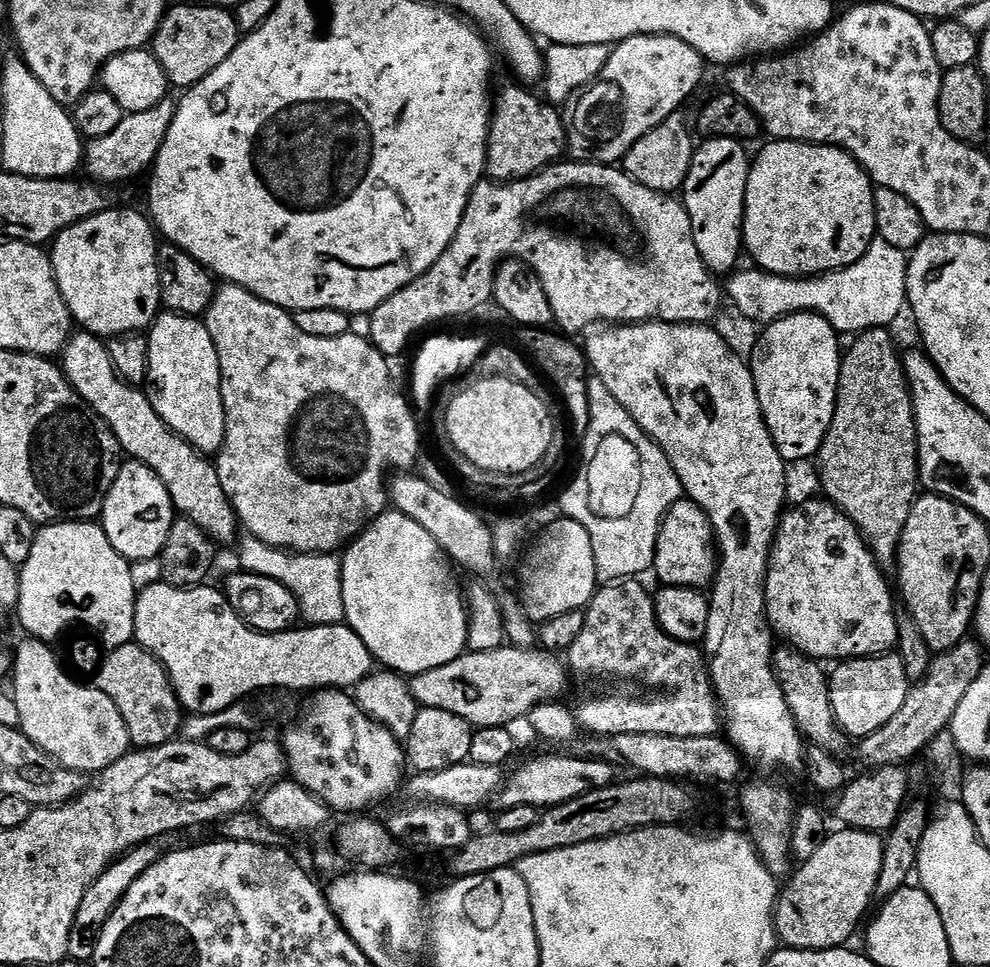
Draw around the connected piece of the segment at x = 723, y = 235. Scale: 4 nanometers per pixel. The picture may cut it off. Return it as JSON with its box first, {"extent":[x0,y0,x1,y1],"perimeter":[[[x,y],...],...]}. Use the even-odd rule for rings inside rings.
{"extent":[682,138,750,274],"perimeter":[[[708,138],[703,141],[705,144],[695,149],[692,154],[692,165],[688,171],[688,177],[682,189],[682,203],[684,209],[688,212],[690,218],[690,226],[692,227],[692,237],[694,238],[694,246],[698,246],[698,254],[702,258],[702,262],[711,270],[713,274],[728,274],[737,267],[736,263],[740,260],[740,252],[742,256],[742,249],[744,248],[744,199],[746,198],[746,182],[748,181],[748,170],[750,167],[750,152],[748,152],[743,143],[738,140],[731,140],[730,138]]]}

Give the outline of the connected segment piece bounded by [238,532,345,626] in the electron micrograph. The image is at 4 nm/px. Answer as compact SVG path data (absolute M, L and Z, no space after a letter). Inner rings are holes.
M243 533L238 540L239 567L254 575L266 576L290 590L300 604L300 615L309 625L343 624L341 561L332 554L293 552L274 548L252 533ZM336 559L336 560L335 560ZM308 619L308 620L306 620Z

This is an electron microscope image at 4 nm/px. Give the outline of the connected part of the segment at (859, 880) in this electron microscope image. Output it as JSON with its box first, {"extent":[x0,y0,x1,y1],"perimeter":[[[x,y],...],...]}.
{"extent":[774,827,884,950],"perimeter":[[[841,827],[839,831],[833,831],[826,838],[826,842],[822,842],[822,847],[819,848],[818,854],[814,854],[814,858],[803,861],[795,869],[794,875],[787,881],[789,884],[785,888],[783,885],[779,893],[774,919],[776,934],[783,947],[826,950],[847,945],[848,939],[855,934],[860,919],[867,914],[868,907],[871,906],[872,900],[874,901],[878,874],[882,870],[884,840],[877,833],[860,832],[857,828]]]}

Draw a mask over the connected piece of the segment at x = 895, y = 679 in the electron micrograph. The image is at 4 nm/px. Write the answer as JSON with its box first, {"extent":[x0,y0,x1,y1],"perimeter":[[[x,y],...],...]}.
{"extent":[828,654,910,738],"perimeter":[[[899,654],[853,658],[837,663],[833,668],[836,669],[831,669],[828,682],[830,702],[840,729],[849,738],[863,738],[874,734],[874,730],[882,730],[882,726],[902,710],[910,682]]]}

